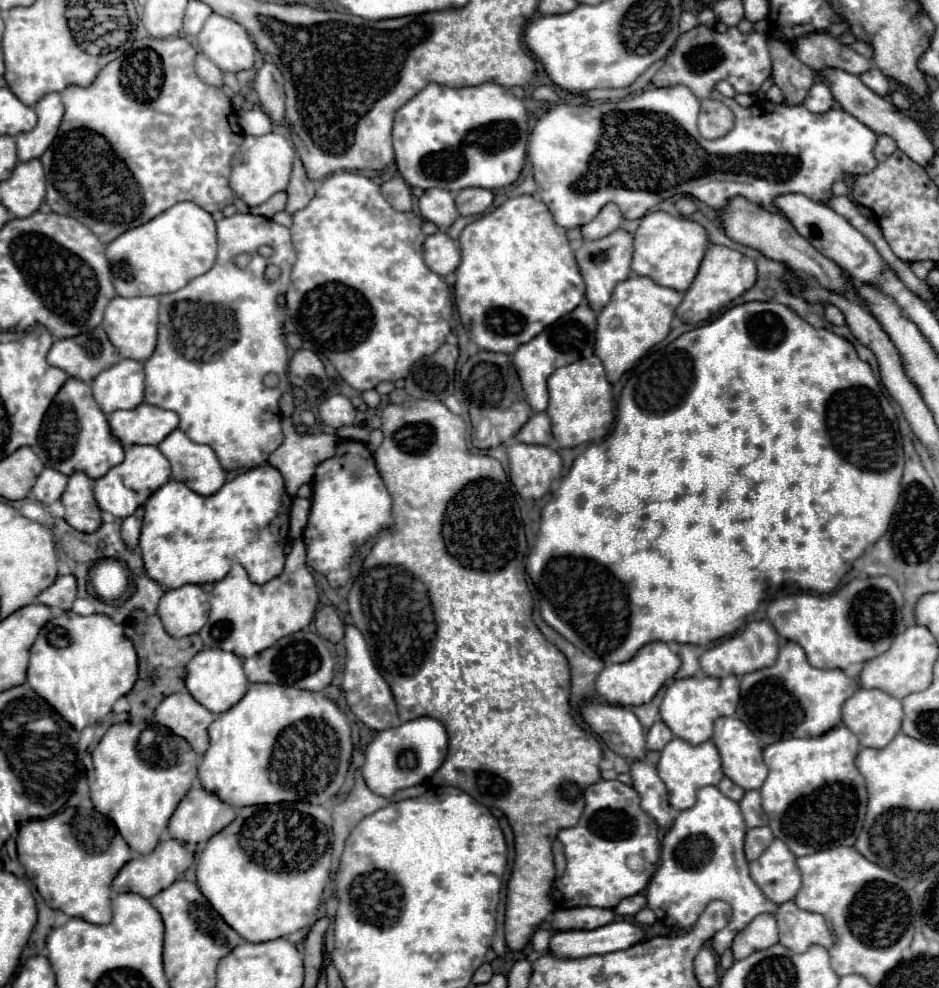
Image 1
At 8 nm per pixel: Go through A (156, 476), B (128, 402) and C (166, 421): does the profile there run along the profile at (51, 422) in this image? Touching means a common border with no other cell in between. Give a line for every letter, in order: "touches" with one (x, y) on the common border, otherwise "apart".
A: touches (113, 465)
B: touches (96, 400)
C: touches (113, 433)

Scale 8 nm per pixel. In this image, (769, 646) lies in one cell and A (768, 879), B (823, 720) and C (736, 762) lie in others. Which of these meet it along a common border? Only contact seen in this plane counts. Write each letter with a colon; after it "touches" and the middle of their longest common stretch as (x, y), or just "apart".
A: apart
B: touches (763, 667)
C: apart

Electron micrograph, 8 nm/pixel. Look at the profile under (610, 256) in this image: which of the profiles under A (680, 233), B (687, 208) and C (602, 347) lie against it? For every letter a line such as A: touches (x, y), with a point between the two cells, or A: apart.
A: touches (632, 255)
B: apart
C: touches (613, 289)

